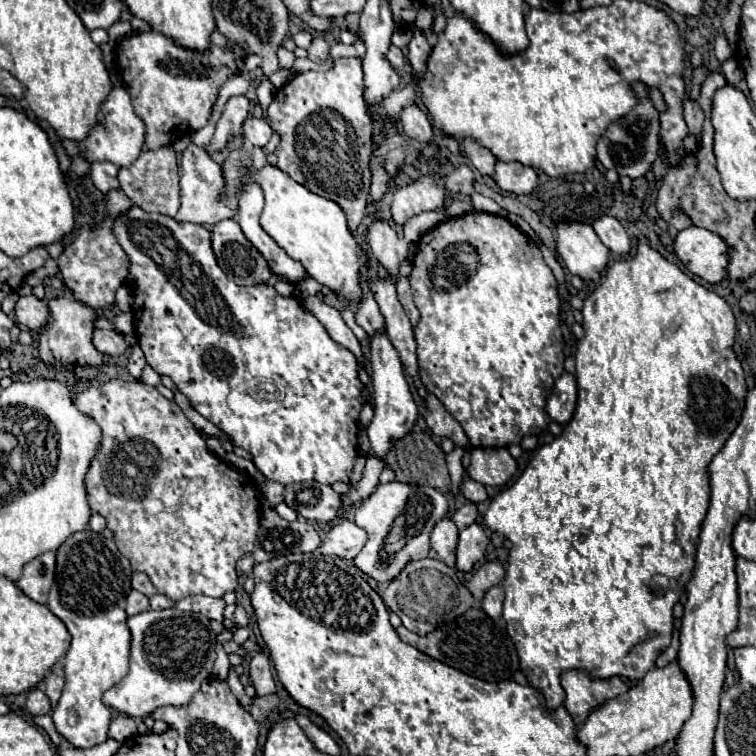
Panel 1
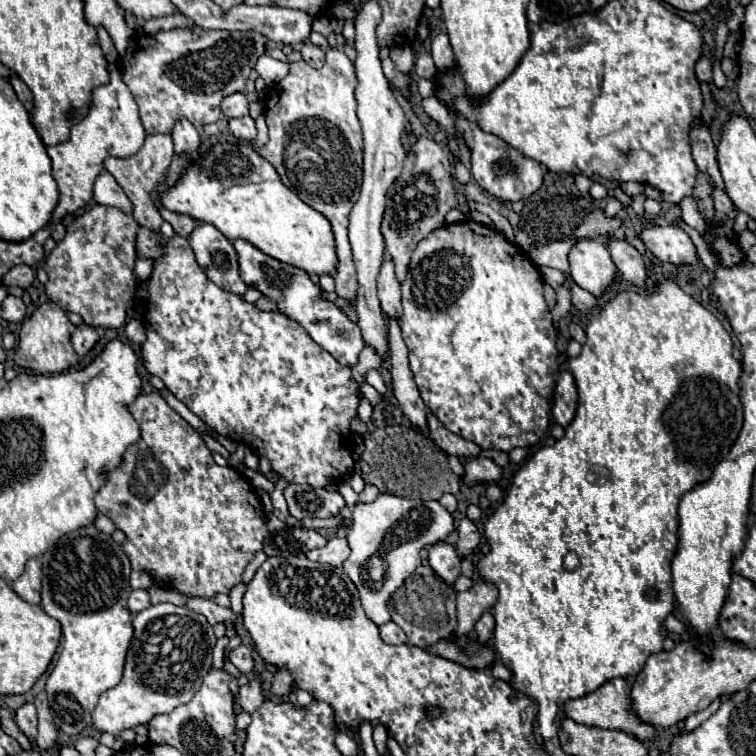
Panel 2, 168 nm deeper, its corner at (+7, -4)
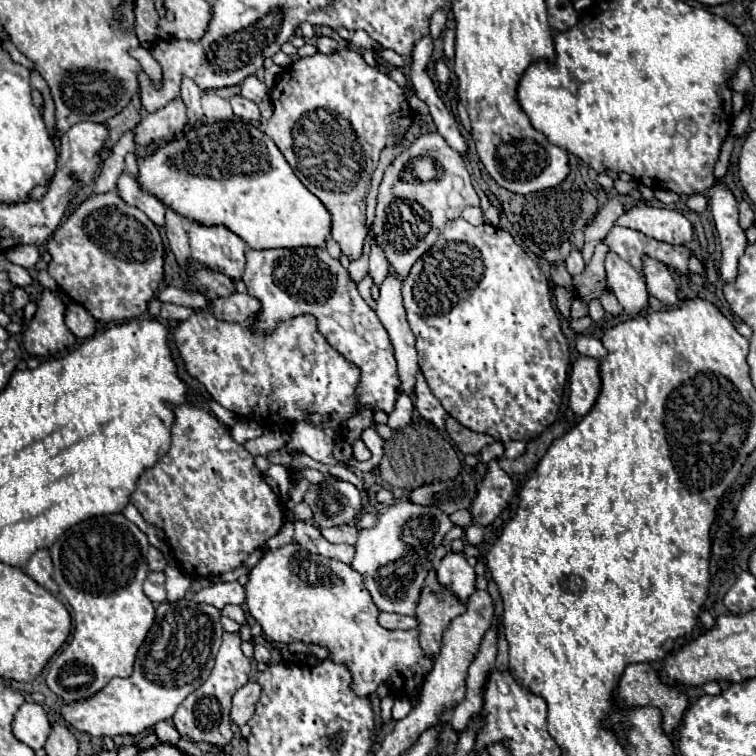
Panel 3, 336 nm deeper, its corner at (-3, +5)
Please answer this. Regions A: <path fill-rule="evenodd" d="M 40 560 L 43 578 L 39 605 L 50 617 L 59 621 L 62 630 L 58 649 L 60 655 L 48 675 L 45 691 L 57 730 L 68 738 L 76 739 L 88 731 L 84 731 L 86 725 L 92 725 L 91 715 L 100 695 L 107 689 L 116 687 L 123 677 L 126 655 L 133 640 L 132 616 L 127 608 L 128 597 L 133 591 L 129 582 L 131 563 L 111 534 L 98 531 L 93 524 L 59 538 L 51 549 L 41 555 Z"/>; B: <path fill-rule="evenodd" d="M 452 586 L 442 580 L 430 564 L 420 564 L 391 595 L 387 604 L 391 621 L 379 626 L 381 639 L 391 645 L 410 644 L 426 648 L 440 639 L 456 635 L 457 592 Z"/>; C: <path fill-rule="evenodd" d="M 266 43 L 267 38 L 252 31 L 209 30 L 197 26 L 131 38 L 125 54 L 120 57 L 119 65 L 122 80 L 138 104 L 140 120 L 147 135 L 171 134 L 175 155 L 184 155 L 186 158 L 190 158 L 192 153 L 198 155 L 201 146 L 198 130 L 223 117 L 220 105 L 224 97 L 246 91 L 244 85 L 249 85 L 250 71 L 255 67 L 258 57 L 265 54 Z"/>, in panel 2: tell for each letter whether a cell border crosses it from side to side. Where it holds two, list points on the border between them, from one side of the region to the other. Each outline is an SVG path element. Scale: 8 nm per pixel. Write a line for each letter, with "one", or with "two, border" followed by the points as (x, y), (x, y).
A: one
B: two, border (391, 619), (403, 632), (407, 643)
C: two, border (197, 130), (182, 117), (173, 126), (171, 133)

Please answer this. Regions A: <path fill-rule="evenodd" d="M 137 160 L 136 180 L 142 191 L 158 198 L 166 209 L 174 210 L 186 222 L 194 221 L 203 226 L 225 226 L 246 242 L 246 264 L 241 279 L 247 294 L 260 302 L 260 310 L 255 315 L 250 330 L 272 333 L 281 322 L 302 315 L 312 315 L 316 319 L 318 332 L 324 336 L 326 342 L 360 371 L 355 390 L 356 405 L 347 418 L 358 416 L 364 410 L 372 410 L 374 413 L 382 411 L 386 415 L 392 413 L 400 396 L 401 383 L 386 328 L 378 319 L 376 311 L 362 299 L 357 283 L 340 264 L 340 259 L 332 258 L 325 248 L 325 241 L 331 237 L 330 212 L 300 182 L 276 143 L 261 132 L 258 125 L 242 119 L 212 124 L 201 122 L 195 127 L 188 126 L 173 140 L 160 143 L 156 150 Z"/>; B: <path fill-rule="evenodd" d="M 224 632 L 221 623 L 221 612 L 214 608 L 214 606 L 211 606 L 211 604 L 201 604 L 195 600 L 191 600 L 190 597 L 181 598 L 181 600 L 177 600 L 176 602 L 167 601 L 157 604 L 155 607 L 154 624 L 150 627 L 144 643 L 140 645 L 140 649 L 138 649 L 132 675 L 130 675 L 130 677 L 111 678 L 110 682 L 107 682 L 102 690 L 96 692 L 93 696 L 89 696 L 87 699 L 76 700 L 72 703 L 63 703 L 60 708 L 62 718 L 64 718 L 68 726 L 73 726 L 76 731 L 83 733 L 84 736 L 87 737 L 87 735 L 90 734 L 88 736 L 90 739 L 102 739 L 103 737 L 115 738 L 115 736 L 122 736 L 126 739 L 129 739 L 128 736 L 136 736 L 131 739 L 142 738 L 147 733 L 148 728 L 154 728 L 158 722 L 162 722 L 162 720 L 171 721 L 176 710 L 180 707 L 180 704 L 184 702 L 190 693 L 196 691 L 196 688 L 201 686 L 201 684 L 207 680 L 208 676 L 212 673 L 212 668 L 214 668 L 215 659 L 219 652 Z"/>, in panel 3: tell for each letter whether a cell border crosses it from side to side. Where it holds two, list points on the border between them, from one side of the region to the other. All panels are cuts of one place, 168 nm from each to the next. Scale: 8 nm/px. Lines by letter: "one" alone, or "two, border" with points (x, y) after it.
A: two, border (248, 248), (291, 248), (304, 245), (324, 248)
B: one

